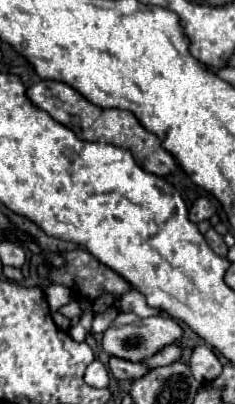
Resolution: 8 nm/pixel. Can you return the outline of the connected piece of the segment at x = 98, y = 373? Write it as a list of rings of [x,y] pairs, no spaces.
[[[93,361],[87,371],[85,371],[85,381],[91,385],[91,387],[107,387],[109,383],[109,375],[107,375],[107,369],[101,361]]]

